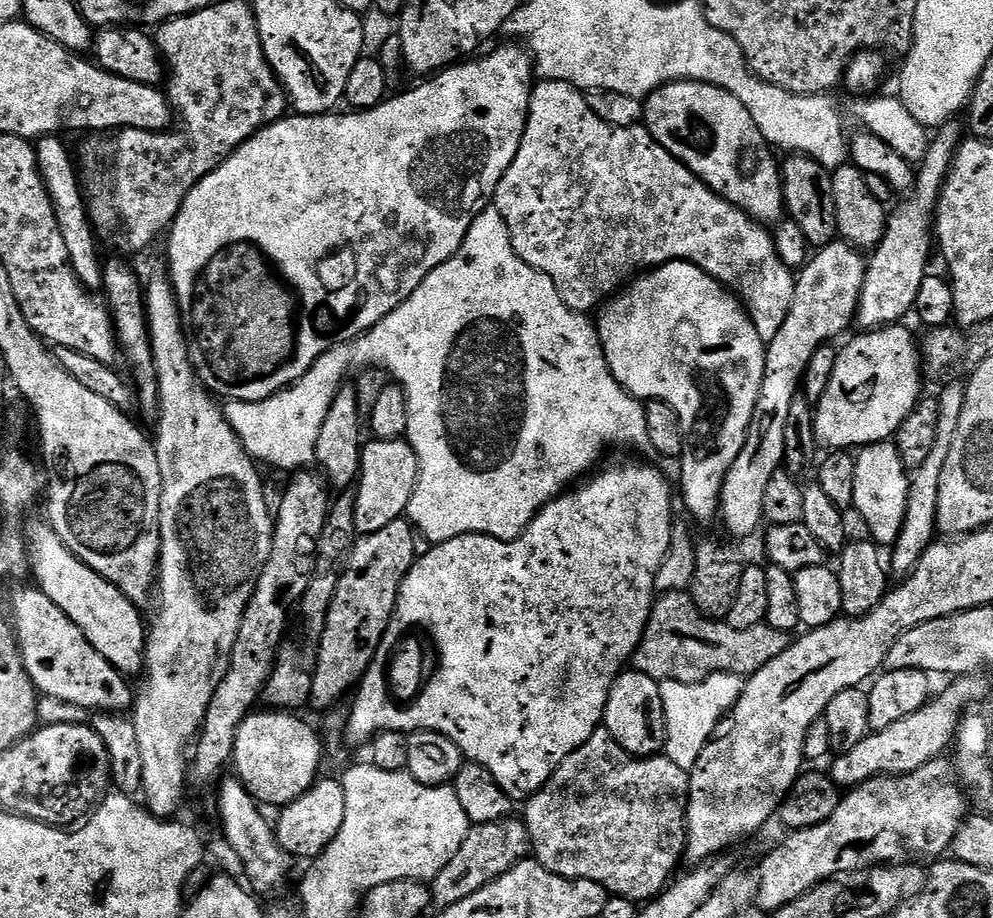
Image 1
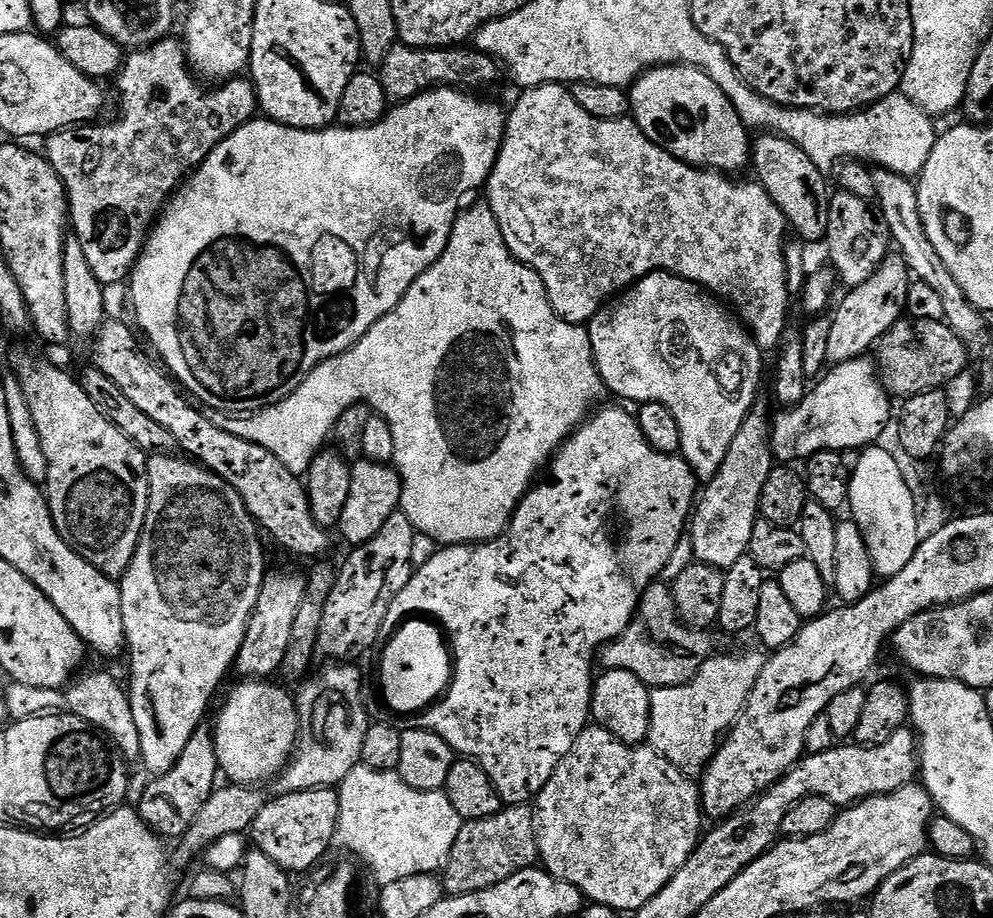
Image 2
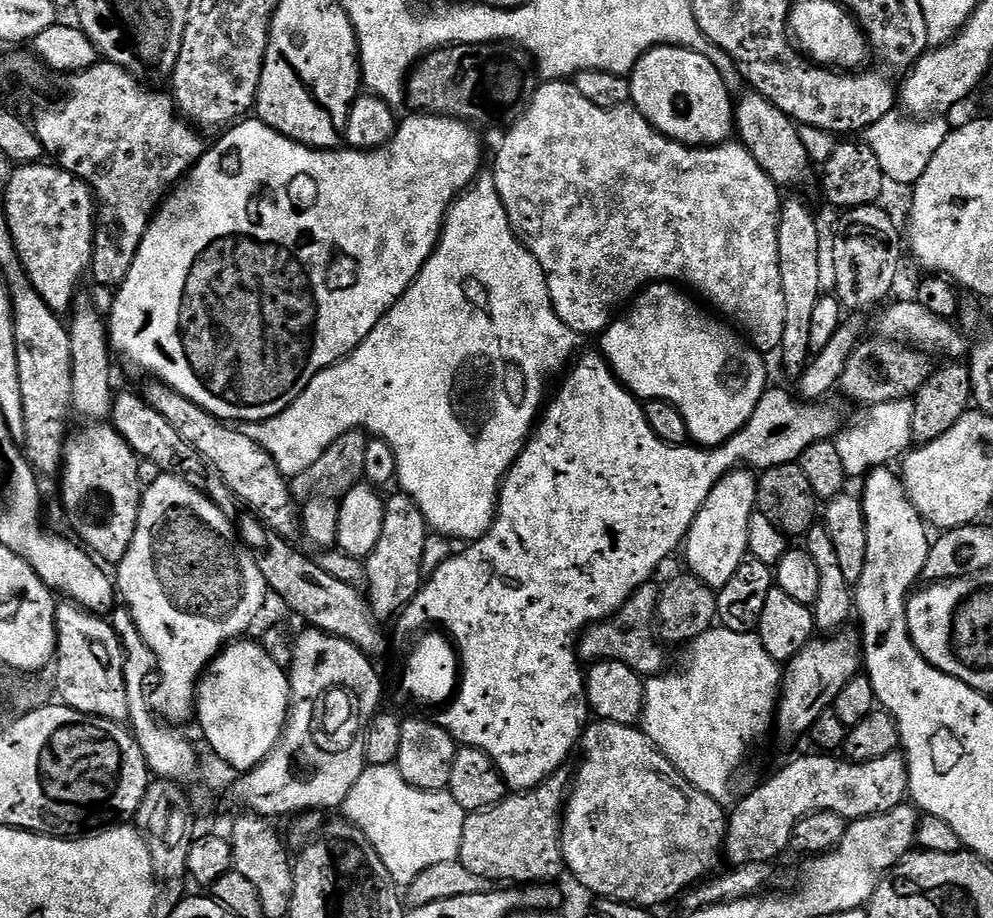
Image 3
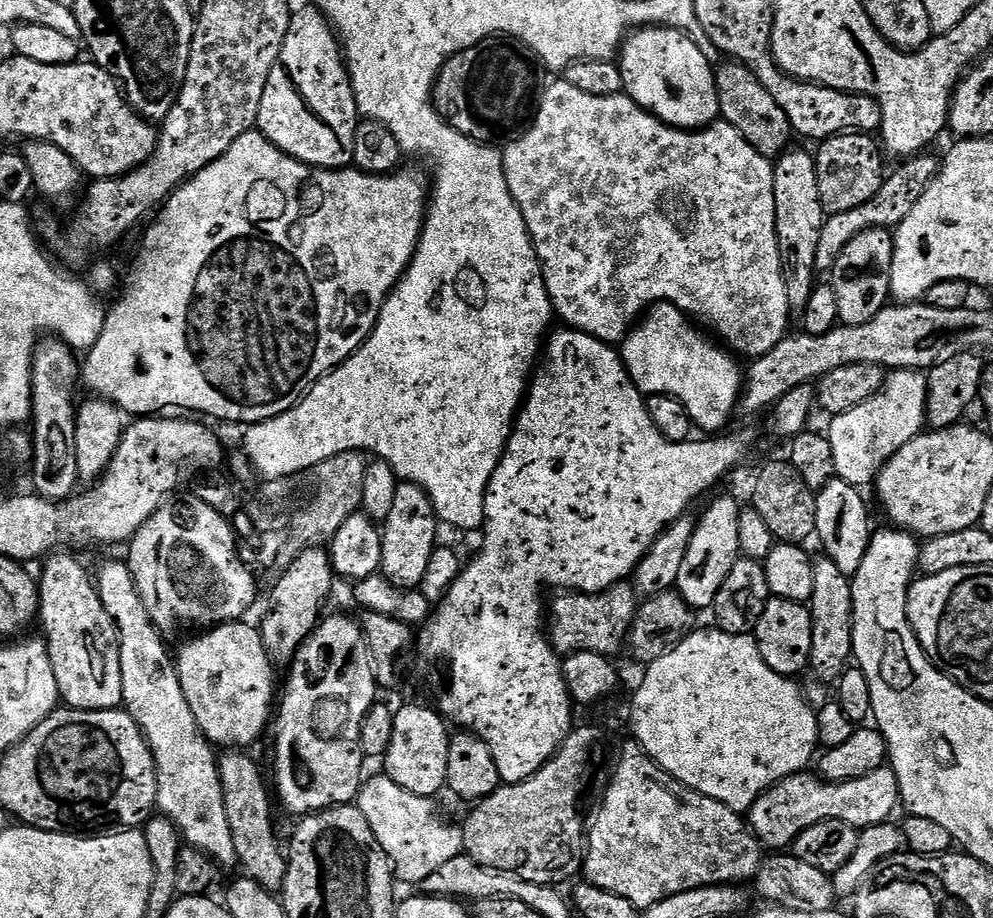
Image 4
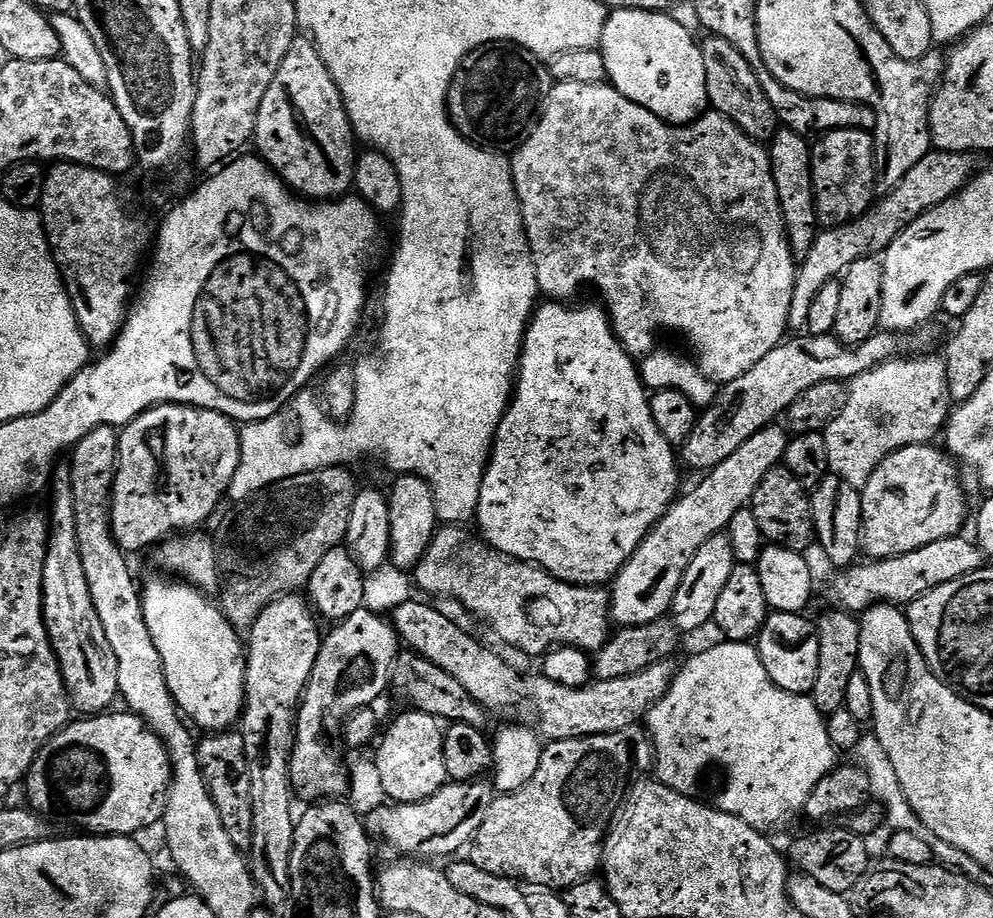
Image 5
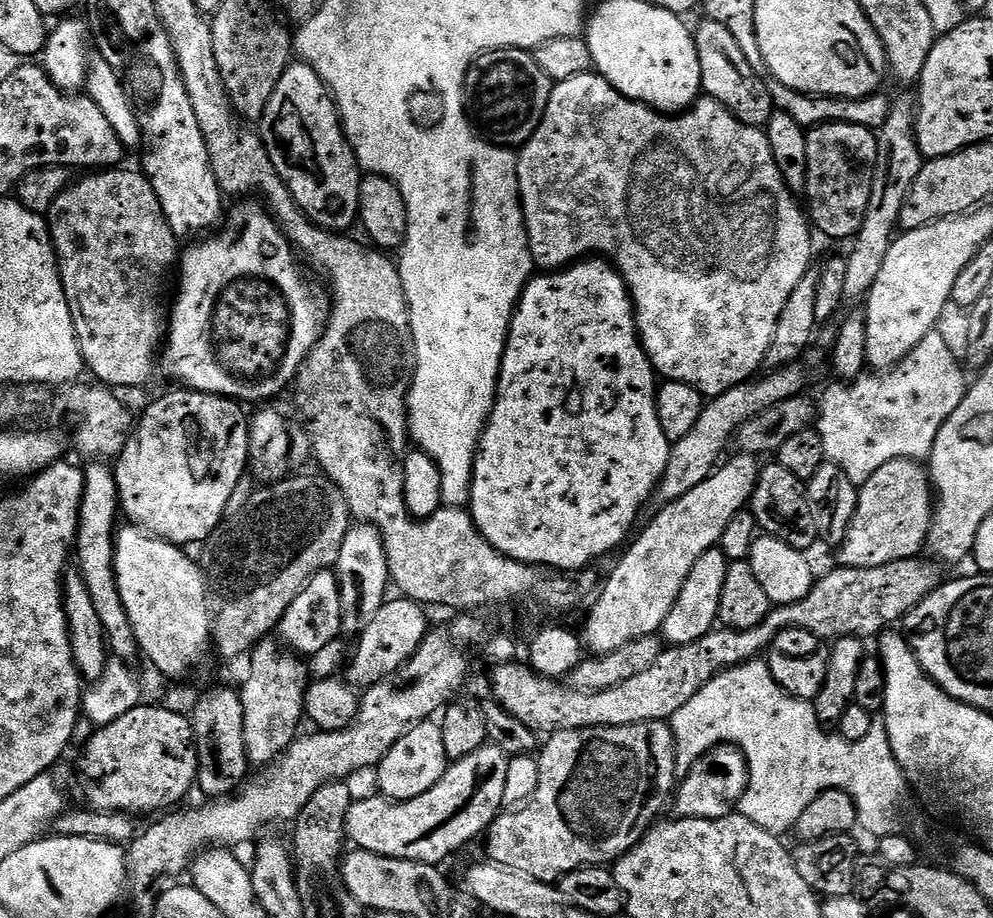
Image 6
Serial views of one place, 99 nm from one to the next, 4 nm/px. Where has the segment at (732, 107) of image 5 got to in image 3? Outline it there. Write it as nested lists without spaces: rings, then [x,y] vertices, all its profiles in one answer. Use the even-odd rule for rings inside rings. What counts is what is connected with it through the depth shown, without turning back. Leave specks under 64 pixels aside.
[[[751,90],[734,104],[734,132],[739,143],[747,148],[754,162],[762,166],[766,175],[781,189],[787,190],[795,184],[804,184],[814,169],[814,161],[808,157],[806,146],[802,146],[800,128],[796,121],[791,120],[778,106],[774,106],[762,94]]]

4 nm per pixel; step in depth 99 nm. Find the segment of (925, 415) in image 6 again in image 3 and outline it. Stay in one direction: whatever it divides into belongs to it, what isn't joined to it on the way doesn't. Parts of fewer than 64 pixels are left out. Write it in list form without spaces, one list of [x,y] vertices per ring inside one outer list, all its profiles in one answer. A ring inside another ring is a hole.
[[[894,400],[890,403],[873,405],[864,422],[843,427],[837,433],[834,443],[838,454],[841,455],[843,468],[849,477],[865,477],[873,469],[889,465],[892,459],[899,459],[913,443],[913,408],[911,401]]]

